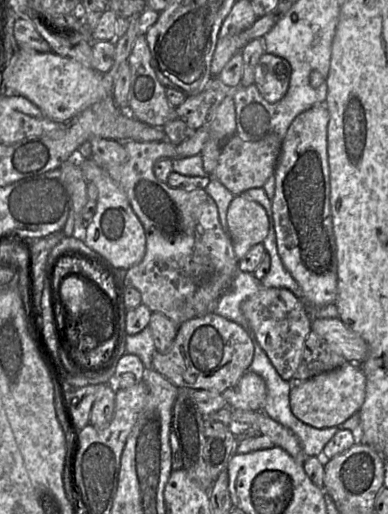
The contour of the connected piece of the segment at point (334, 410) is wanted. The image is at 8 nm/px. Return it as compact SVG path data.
M347 362L335 370L292 383L290 408L294 416L309 426L323 429L340 426L358 413L366 397L366 376L360 365Z

